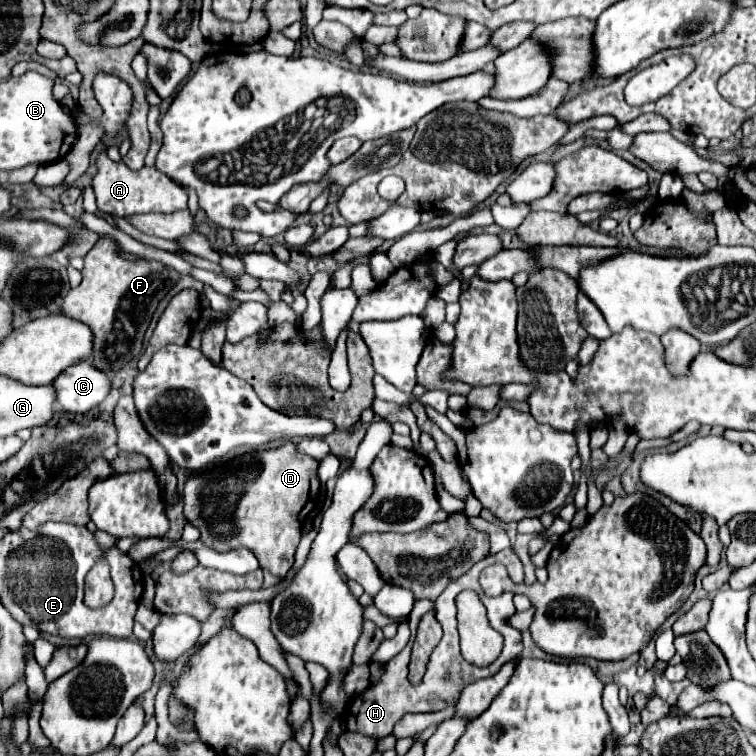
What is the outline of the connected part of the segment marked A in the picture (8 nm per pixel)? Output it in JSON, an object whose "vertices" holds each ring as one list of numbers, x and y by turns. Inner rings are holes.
{"vertices":[[105,152,97,158,97,174,91,182,91,188,97,198,97,208,111,216,129,218,141,212,177,212,187,208,187,192,175,184,169,176,159,172,155,166,143,166,141,170,131,170,123,162,113,162]]}

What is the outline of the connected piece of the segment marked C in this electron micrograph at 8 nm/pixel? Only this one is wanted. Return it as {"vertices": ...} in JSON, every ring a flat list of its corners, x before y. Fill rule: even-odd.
{"vertices":[[79,362,55,380,57,404,67,412,89,412,97,408,111,390,111,378,89,362]]}

